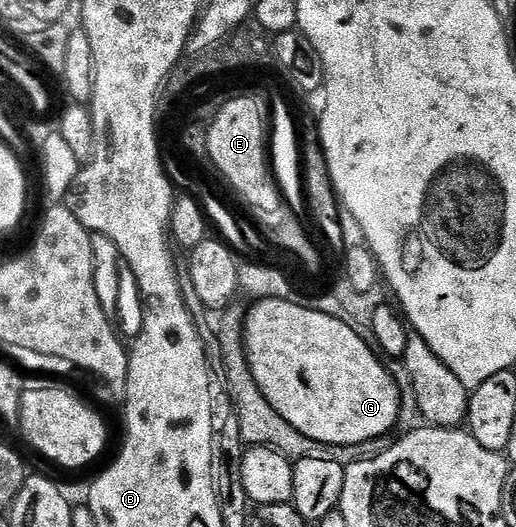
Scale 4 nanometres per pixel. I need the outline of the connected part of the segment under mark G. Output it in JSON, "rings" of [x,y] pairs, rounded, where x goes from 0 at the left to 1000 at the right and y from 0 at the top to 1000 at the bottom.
{"rings":[[[502,567],[481,600],[481,611],[475,622],[469,622],[473,655],[481,666],[481,693],[492,710],[492,725],[500,725],[500,732],[508,740],[508,748],[516,748],[516,763],[519,774],[527,782],[547,786],[547,793],[554,793],[554,801],[562,801],[562,808],[570,808],[570,816],[578,816],[578,824],[593,824],[593,831],[601,831],[609,839],[624,839],[638,843],[649,850],[688,852],[690,843],[713,843],[719,835],[729,835],[734,827],[744,827],[767,803],[775,797],[775,736],[767,731],[764,715],[752,708],[752,698],[742,691],[746,685],[725,666],[723,655],[711,643],[703,645],[696,638],[692,624],[684,620],[672,605],[659,605],[641,600],[636,594],[624,594],[595,575],[572,577],[572,567]]]}

